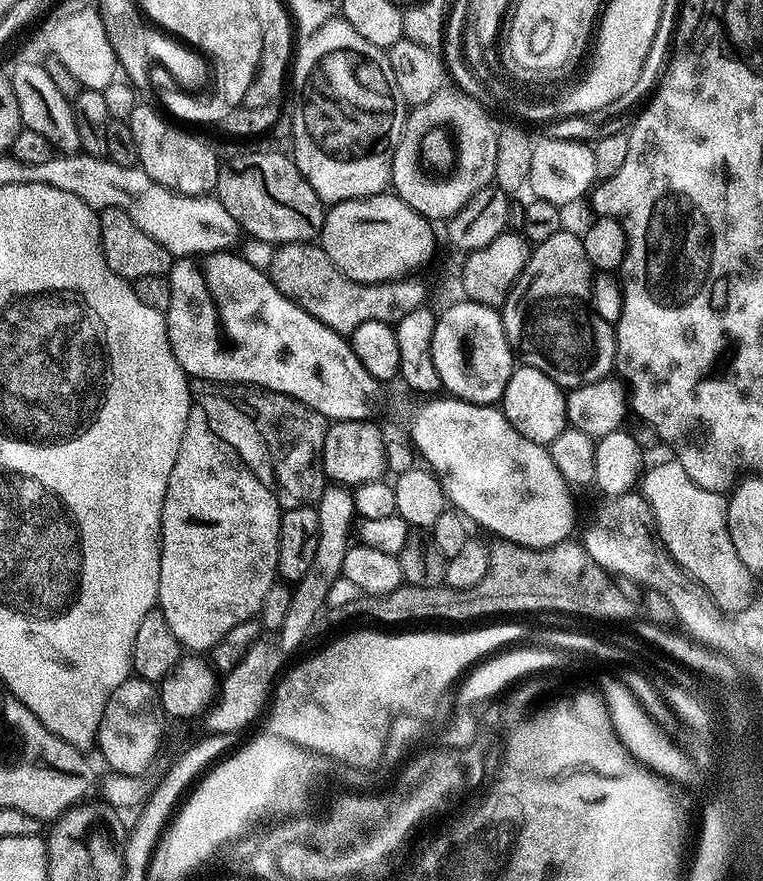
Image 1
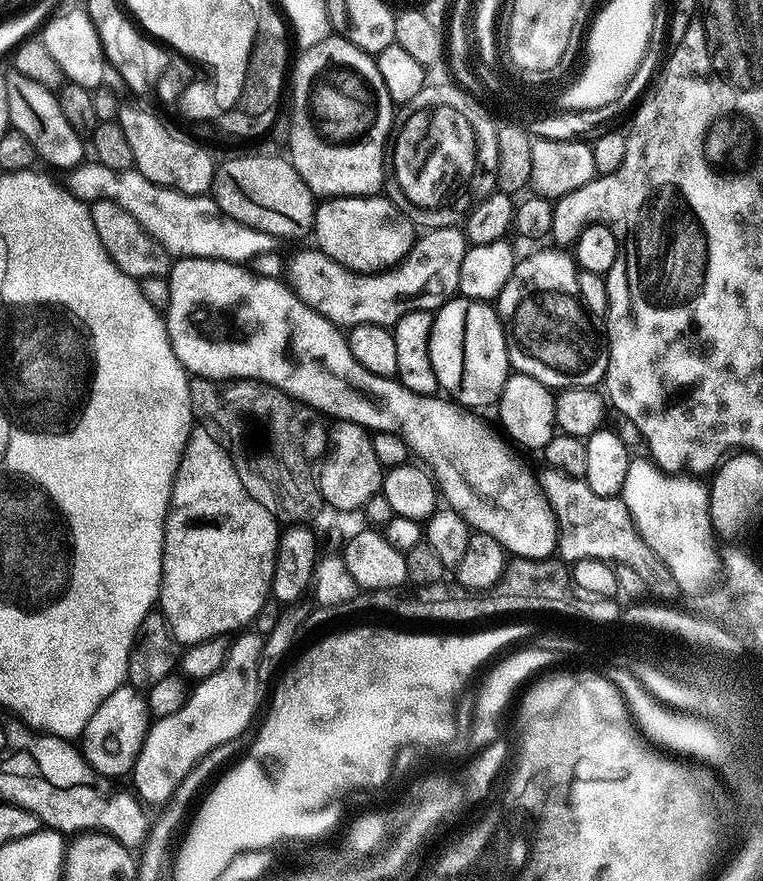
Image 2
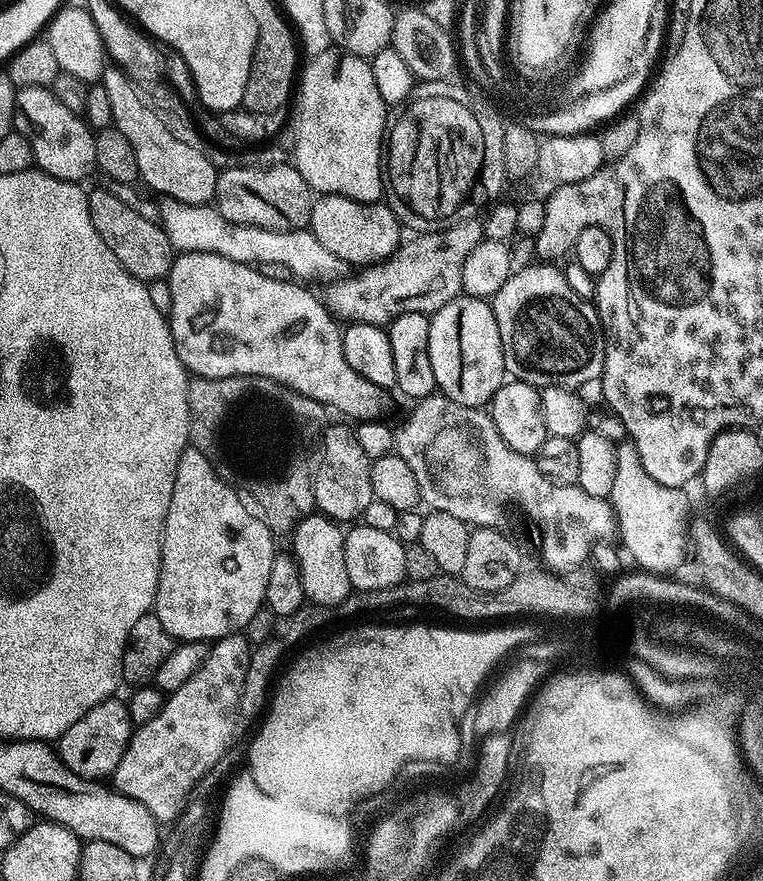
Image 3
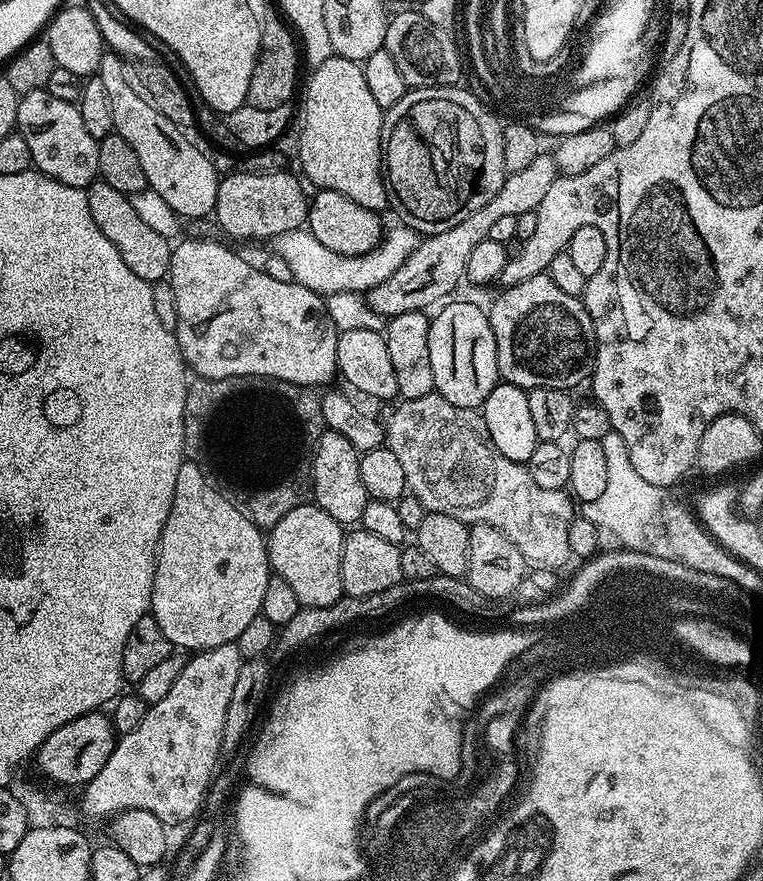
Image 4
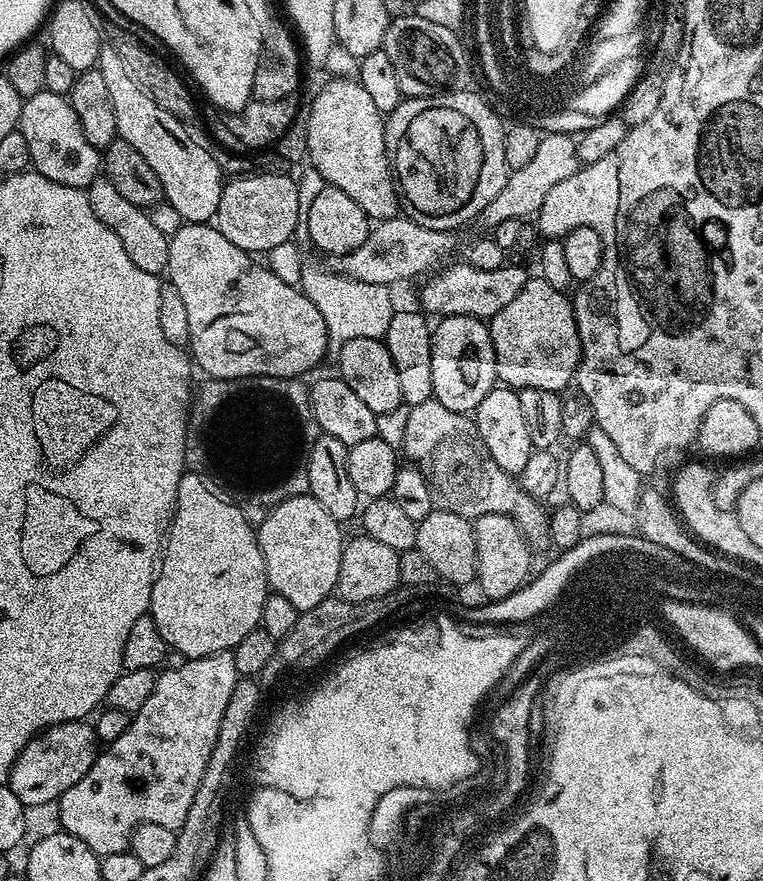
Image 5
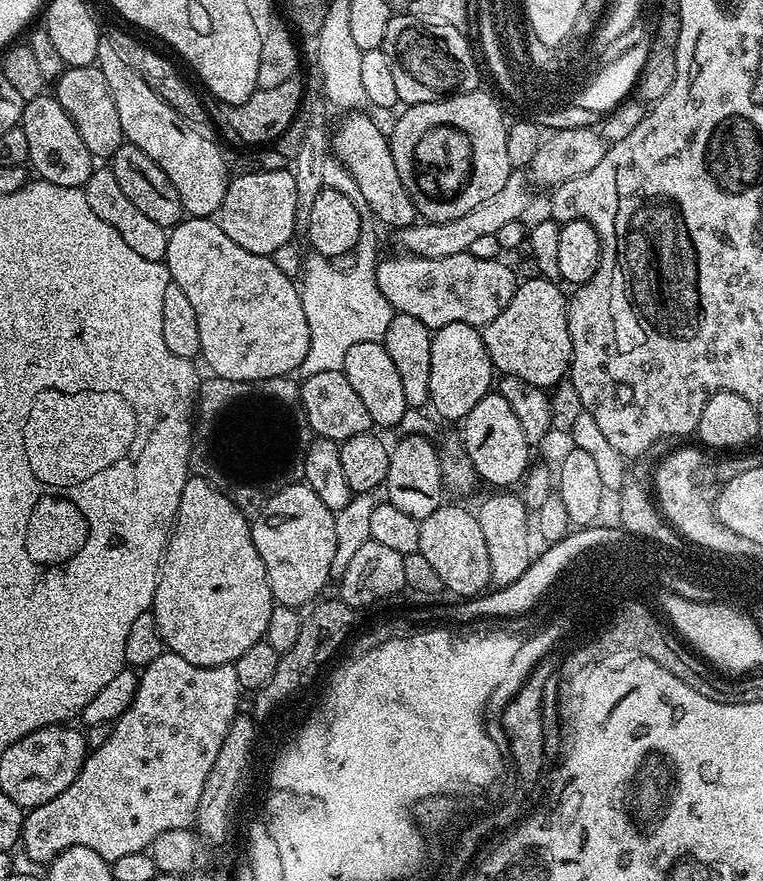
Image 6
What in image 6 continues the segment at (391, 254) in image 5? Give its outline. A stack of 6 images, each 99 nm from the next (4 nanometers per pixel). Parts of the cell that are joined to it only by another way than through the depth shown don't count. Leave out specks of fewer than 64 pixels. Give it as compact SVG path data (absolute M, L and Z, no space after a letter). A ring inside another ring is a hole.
M513 174L508 179L506 186L494 194L486 202L478 202L474 210L462 214L462 218L454 218L446 222L417 222L411 224L409 228L401 228L395 233L396 240L401 244L405 253L414 256L425 256L426 258L446 258L450 254L467 252L468 247L475 242L477 238L482 238L482 234L496 235L506 222L514 222L521 219L528 208L528 184L529 181L523 180L523 175Z

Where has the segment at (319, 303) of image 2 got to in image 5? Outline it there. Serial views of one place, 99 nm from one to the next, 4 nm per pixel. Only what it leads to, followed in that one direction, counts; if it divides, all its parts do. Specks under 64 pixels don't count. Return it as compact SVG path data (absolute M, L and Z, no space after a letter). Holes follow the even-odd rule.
M562 132L541 135L533 160L526 162L526 166L509 171L506 186L502 186L502 191L494 197L494 202L490 202L490 206L486 206L480 213L479 223L489 224L489 229L494 230L507 220L523 221L535 217L546 194L550 194L550 190L554 190L558 182L570 178L570 174L574 174L580 167L582 165L580 155L576 153L576 140L571 135Z

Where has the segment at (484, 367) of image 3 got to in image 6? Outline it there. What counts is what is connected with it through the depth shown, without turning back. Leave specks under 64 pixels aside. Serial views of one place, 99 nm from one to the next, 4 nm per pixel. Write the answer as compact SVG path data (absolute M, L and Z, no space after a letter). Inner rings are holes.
M454 322L433 331L430 350L430 408L448 420L463 421L470 410L478 406L480 399L488 395L493 384L494 369L481 329L472 324Z

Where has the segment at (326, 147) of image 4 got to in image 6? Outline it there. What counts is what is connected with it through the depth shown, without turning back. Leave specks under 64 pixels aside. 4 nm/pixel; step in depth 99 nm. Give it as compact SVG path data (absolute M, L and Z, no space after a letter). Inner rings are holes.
M352 110L348 117L337 126L336 130L330 136L330 148L334 153L335 159L343 164L344 168L353 176L354 181L358 182L358 187L369 203L369 213L381 225L389 224L392 230L401 228L409 228L411 224L417 223L418 217L414 202L408 196L406 186L402 186L402 178L398 178L398 166L394 166L394 154L392 153L392 145L385 131L376 123L371 115L360 112L364 110Z

